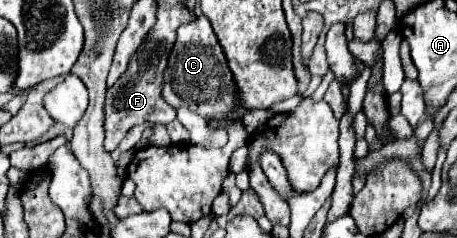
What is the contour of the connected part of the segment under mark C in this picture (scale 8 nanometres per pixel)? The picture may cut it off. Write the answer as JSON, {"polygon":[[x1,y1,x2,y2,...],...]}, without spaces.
{"polygon":[[197,17,197,21,179,27,177,43,173,47,173,55,169,59,169,67,165,69,163,83,163,99,171,107,187,107,189,111,209,119,219,113,227,113,237,103,237,89,233,87,233,77,225,61,225,53,211,29,207,17]]}

